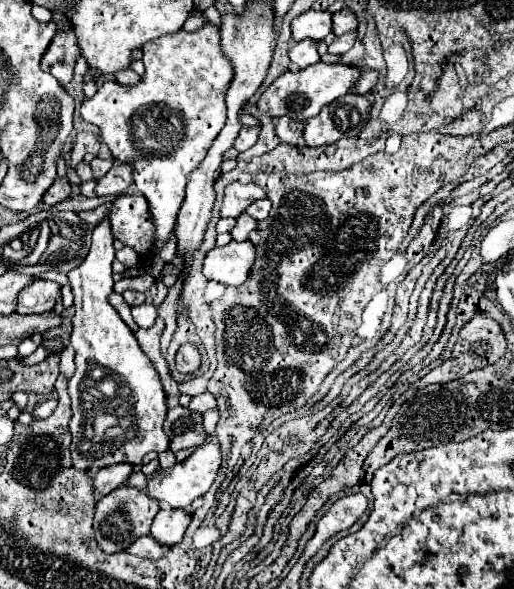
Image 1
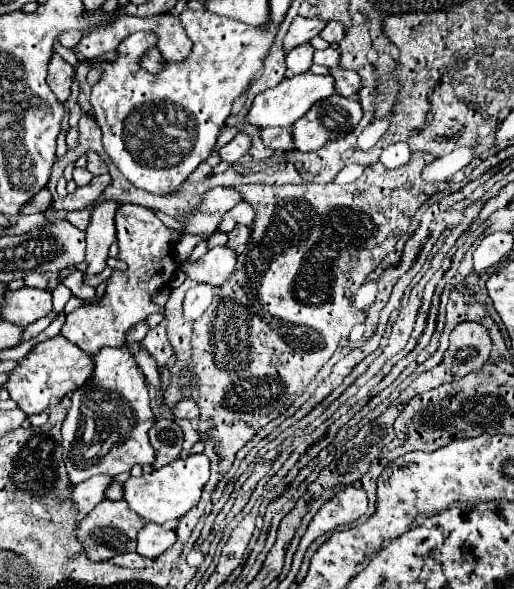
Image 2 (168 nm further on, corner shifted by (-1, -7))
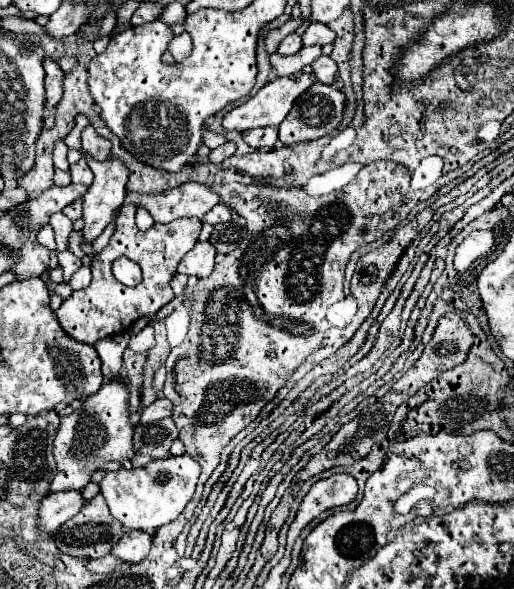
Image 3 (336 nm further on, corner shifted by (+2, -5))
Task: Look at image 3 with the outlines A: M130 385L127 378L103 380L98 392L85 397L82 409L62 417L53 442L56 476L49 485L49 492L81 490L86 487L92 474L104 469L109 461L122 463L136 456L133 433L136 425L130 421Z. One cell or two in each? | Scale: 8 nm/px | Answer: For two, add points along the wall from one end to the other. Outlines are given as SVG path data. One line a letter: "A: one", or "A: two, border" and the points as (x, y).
A: one

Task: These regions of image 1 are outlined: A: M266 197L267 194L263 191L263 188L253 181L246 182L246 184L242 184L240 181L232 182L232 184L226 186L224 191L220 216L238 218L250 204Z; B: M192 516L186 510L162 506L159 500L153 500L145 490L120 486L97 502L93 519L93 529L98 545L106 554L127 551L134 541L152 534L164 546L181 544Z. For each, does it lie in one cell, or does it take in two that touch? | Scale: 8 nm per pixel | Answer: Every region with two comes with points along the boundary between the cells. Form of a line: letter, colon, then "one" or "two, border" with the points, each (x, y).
A: one
B: two, border (161, 505), (149, 527), (150, 533)

